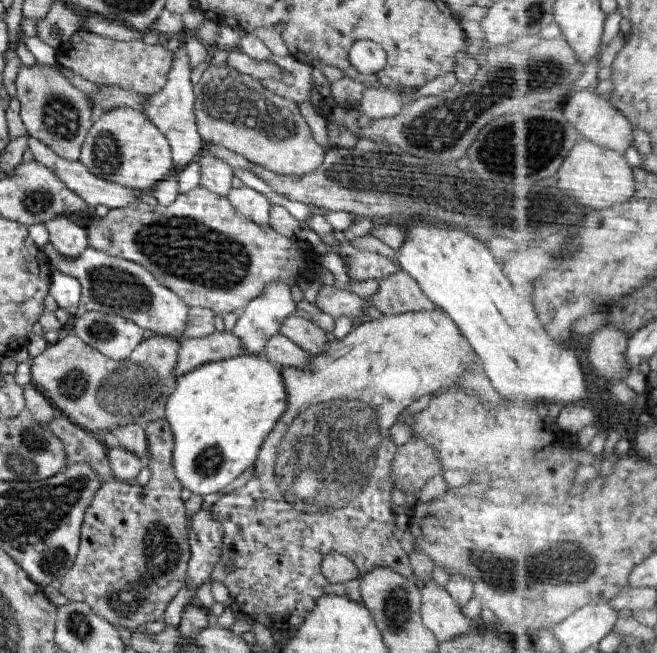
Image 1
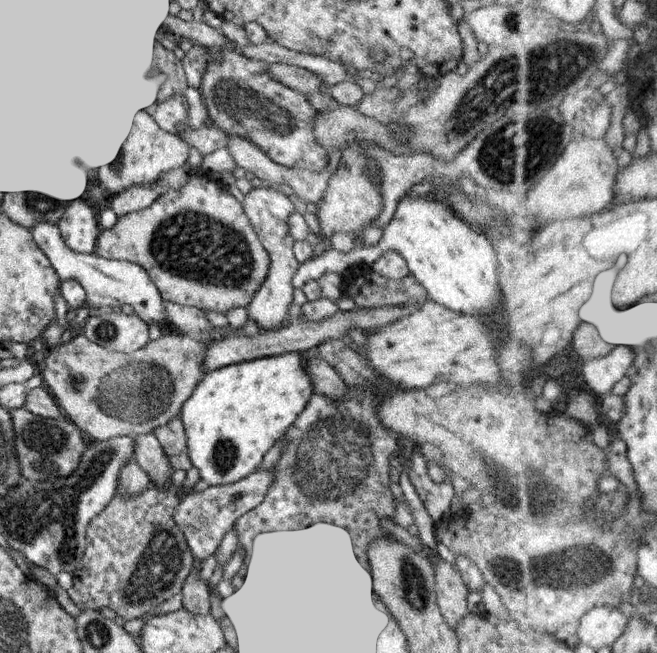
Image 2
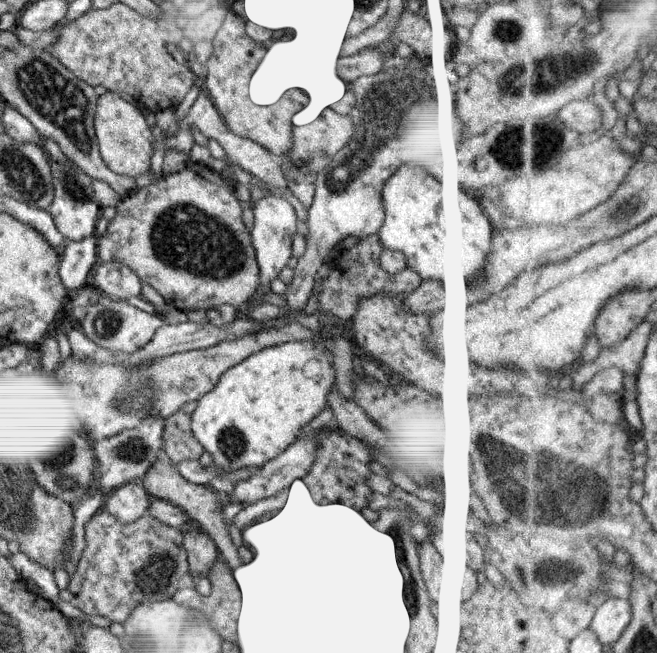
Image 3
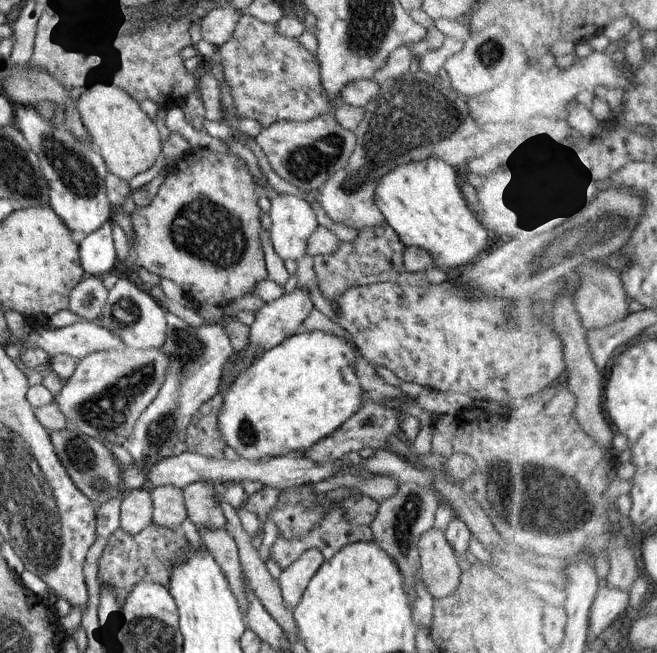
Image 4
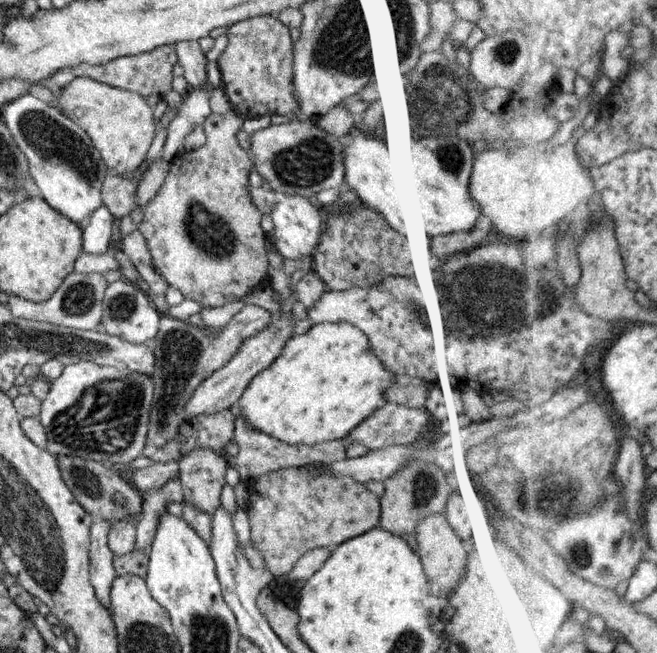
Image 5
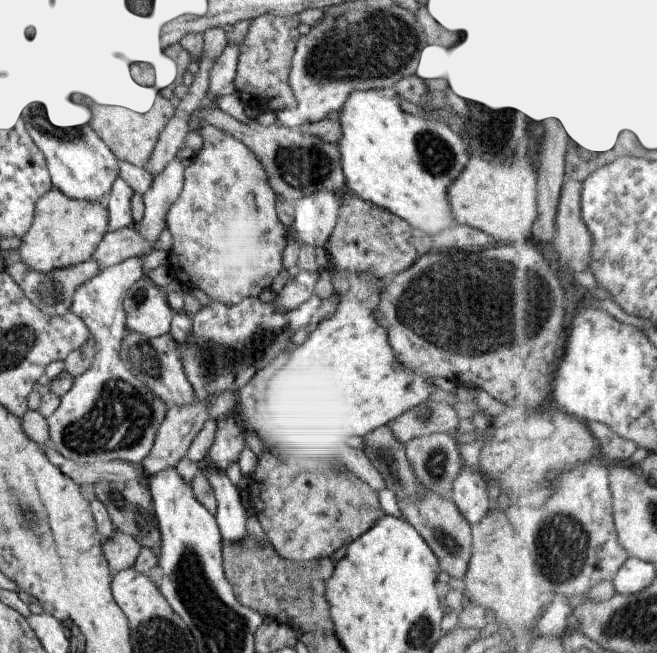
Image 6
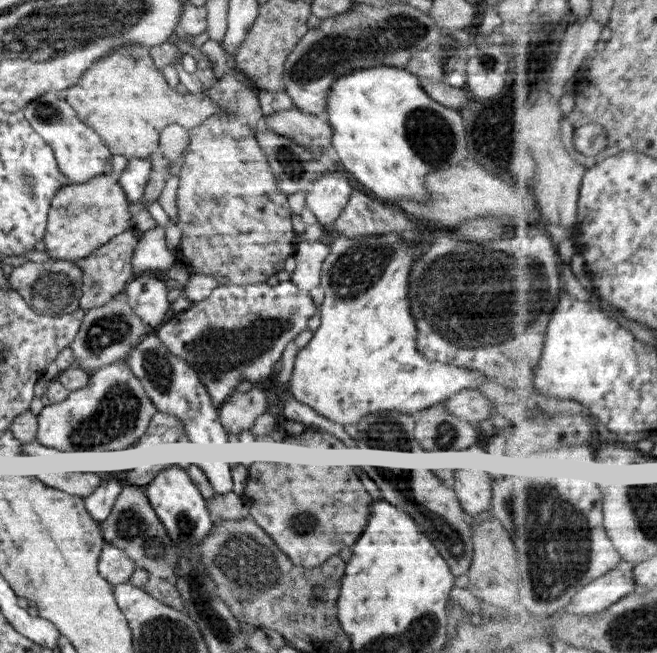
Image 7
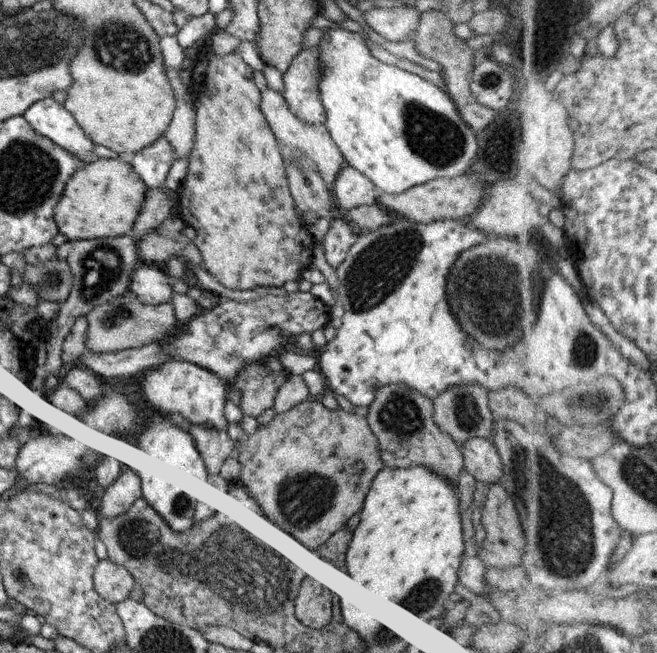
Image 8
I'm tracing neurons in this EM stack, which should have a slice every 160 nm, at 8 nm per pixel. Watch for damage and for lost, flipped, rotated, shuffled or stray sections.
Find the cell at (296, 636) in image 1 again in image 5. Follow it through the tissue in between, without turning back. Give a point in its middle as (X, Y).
(366, 613)

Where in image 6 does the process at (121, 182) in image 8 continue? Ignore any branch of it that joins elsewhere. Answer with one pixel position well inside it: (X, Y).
(64, 231)

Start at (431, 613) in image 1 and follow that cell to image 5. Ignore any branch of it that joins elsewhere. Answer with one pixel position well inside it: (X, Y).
(443, 555)

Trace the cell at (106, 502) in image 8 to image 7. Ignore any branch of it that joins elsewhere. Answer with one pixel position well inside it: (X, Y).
(163, 433)

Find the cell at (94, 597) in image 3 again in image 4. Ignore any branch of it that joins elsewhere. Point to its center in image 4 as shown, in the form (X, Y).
(145, 557)

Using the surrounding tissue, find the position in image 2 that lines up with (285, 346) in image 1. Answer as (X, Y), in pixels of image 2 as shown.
(285, 347)

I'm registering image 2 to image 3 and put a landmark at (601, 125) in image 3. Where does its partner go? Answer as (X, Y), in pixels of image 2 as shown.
(590, 125)

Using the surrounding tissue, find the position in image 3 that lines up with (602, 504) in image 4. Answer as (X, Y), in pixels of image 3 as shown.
(618, 498)

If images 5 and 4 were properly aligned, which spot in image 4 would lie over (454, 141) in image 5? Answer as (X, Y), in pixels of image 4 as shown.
(441, 152)

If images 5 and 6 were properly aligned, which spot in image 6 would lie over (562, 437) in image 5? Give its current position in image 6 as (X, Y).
(549, 441)

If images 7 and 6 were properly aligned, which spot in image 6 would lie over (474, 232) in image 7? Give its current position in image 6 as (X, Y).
(474, 242)

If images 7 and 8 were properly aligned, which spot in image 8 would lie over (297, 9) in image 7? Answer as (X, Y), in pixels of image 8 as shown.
(304, 6)

